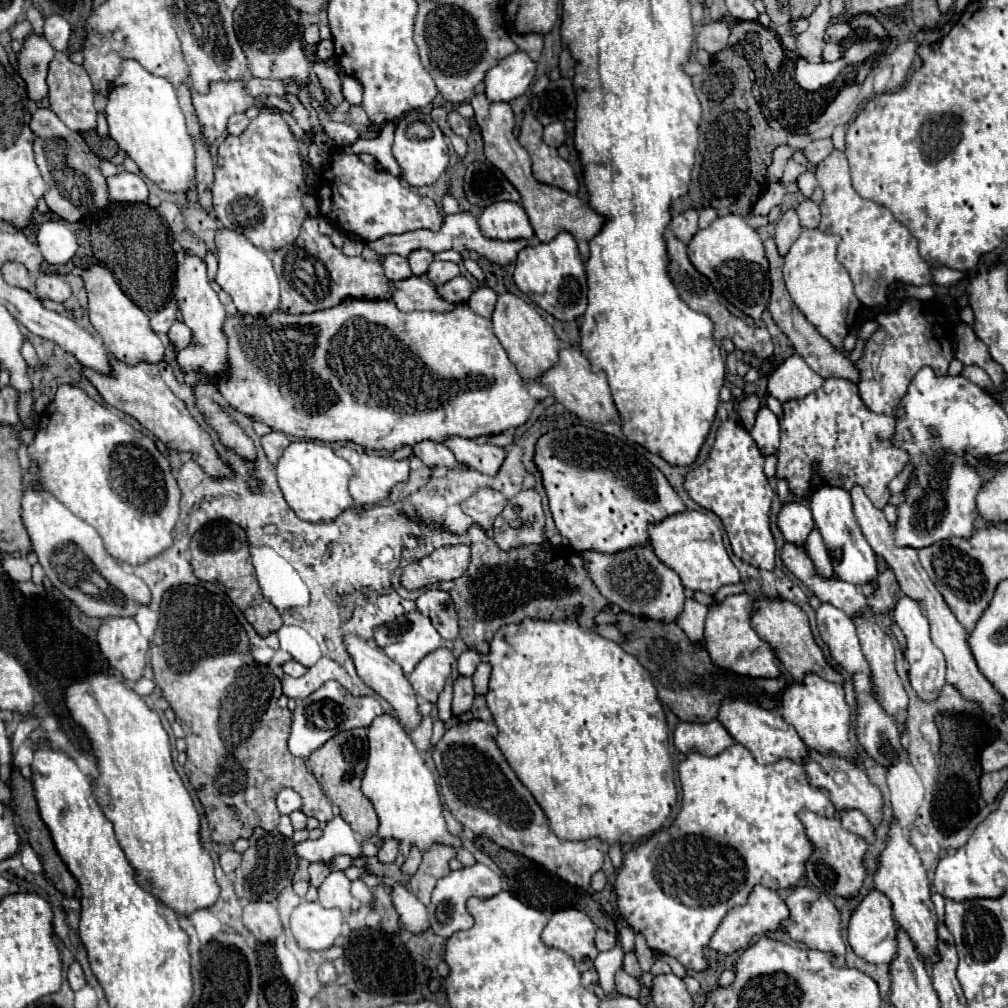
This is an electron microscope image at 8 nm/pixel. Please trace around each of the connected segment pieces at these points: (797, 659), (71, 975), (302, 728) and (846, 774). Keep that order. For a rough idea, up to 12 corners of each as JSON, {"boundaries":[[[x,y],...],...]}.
{"boundaries":[[[760,599],[752,625],[796,683],[844,685],[790,601]],[[78,961],[70,965],[66,977],[74,991],[86,985]],[[328,681],[296,701],[288,749],[308,759],[342,729],[370,727],[382,705]],[[810,751],[814,787],[828,789],[836,811],[858,809],[874,827],[882,791],[854,763]]]}

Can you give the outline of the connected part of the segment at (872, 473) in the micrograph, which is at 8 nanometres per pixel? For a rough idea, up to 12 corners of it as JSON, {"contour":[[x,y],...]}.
{"contour":[[830,377],[784,403],[778,473],[810,495],[862,485],[882,509],[908,455],[894,419]]}

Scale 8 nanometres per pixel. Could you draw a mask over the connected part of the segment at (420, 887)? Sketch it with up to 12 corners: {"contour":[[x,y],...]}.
{"contour":[[432,845],[410,879],[412,893],[430,903],[436,881],[450,873],[454,847]]}

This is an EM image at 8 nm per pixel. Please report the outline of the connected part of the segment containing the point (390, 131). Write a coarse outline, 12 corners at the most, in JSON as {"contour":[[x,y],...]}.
{"contour":[[386,123],[376,139],[358,139],[343,153],[370,153],[388,173],[402,177],[390,153],[394,123]]}

